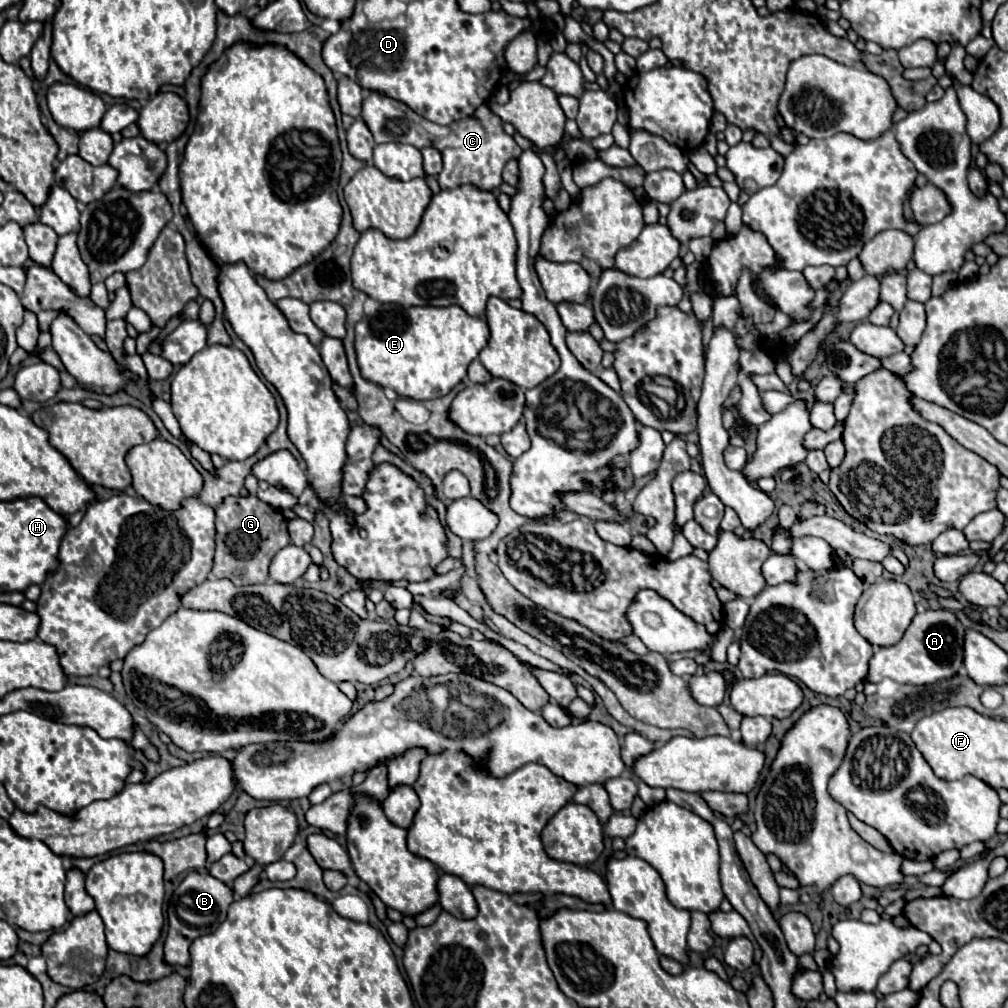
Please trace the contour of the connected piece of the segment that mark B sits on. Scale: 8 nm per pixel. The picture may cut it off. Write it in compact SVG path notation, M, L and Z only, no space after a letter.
M190 872L182 880L182 884L174 890L170 906L168 906L168 936L166 936L166 942L164 942L166 962L172 964L172 966L176 966L176 964L178 966L188 966L190 964L188 946L198 936L212 934L226 920L228 906L232 904L232 900L234 900L232 888L226 886L224 882L212 878L208 872L204 872L204 874Z

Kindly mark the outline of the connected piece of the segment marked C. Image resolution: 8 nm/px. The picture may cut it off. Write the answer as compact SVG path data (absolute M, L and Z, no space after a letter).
M366 92L362 102L362 120L368 124L368 130L378 144L404 142L416 148L436 148L444 160L444 170L438 174L438 184L442 190L456 190L464 184L472 184L478 190L488 192L498 190L502 184L504 164L522 154L522 148L514 142L512 136L504 132L504 122L490 110L488 104L476 108L472 116L460 118L450 126L440 126L418 116L400 100L378 92Z

